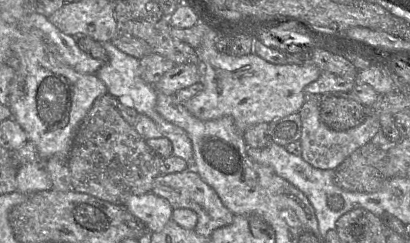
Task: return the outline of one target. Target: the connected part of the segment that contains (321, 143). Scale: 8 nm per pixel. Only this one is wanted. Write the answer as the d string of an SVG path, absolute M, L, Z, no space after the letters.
M307 96L305 103L298 112L302 122L300 143L302 158L311 166L323 170L335 170L347 157L363 145L374 142L381 130L377 114L370 114L357 127L335 131L327 127L320 118L319 96Z

